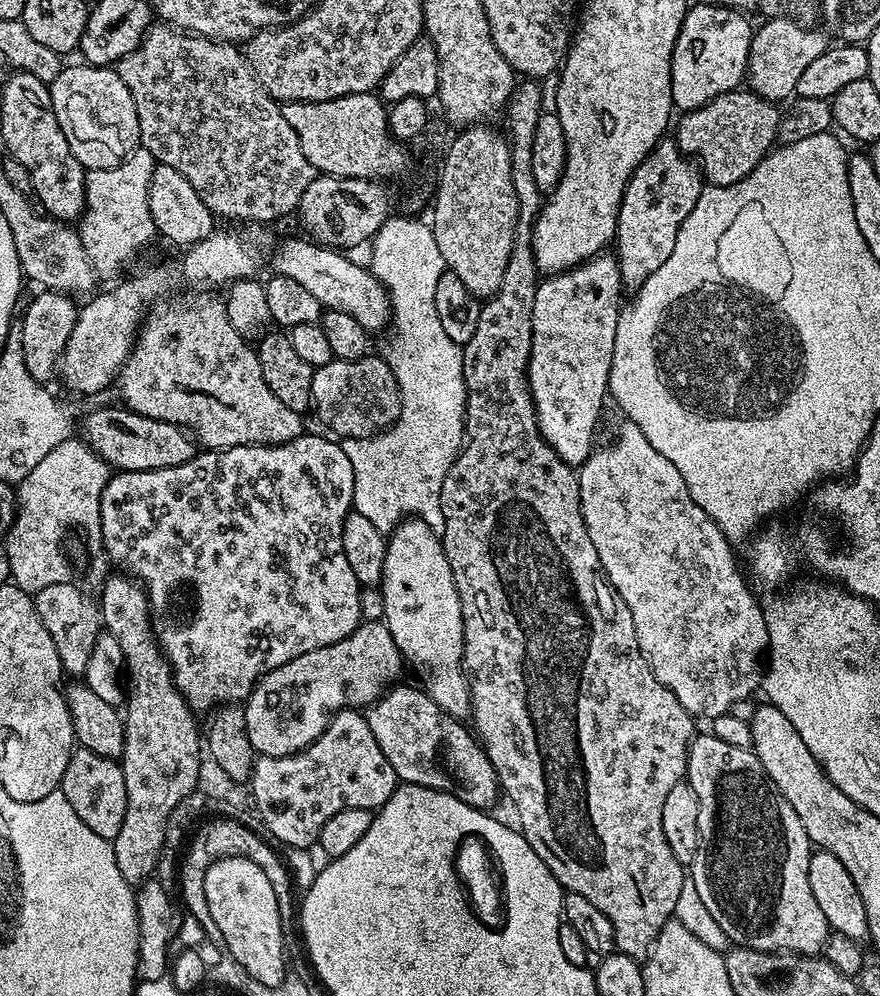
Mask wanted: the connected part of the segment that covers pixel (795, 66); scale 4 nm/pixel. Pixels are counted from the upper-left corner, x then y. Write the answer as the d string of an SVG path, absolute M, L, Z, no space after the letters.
M774 16L763 21L764 25L757 27L752 34L752 45L748 55L748 70L746 84L751 91L762 98L773 102L781 102L793 95L798 86L798 78L822 54L826 47L824 36L815 32L815 27L805 26L796 20L787 20Z

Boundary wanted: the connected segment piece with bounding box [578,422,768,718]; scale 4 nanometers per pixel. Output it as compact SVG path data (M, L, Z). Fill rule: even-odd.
M624 422L616 441L609 448L597 447L592 455L579 465L578 475L580 509L586 522L586 530L590 534L590 542L594 542L594 550L598 550L598 558L605 576L608 577L608 583L615 588L616 595L622 598L622 602L630 606L630 618L634 618L634 634L638 634L638 646L654 670L654 678L658 678L658 682L662 682L662 686L666 686L694 718L711 718L733 711L739 700L746 699L755 688L757 691L761 687L762 661L768 651L768 617L762 604L760 608L759 602L748 589L749 581L742 568L740 573L740 568L736 565L736 556L732 553L733 545L729 537L725 536L724 531L712 521L710 514L706 514L706 510L702 510L702 506L698 506L698 502L690 498L690 490L686 490L686 482L682 474L678 474L678 466L674 466L670 458L658 454L658 450L654 450L654 446L646 442L646 434L642 434L642 430L638 430L634 423Z

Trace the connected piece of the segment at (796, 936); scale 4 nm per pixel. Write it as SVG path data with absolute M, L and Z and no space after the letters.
M711 734L697 735L688 748L686 783L698 798L698 854L690 876L703 905L733 945L759 952L814 956L823 953L830 929L810 890L810 858L814 845L794 814L794 806L782 798L751 748L739 748Z

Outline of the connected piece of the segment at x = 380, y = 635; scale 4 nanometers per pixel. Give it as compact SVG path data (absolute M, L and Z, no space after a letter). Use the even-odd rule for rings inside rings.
M365 620L346 638L318 650L298 654L298 658L270 670L256 681L251 694L242 704L246 734L250 738L253 753L262 756L292 756L301 752L320 737L330 717L341 708L347 706L359 709L375 702L390 682L397 679L395 676L400 672L400 664L402 665L400 650L396 647L388 625L379 620Z

